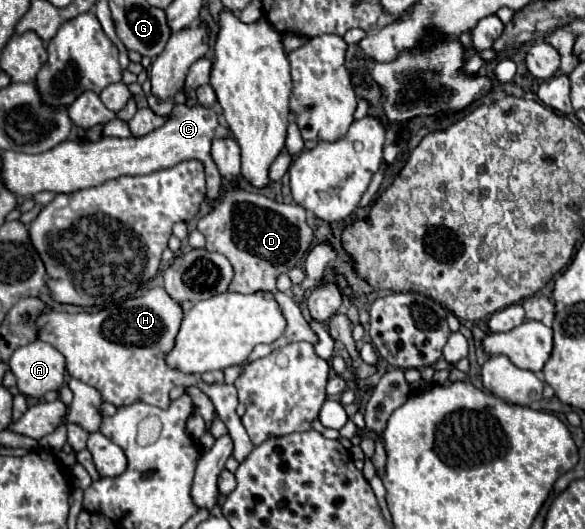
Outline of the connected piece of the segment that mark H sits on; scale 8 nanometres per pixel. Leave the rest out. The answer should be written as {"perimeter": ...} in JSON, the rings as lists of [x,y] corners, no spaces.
{"perimeter":[[[152,287],[140,297],[130,297],[118,307],[100,309],[96,313],[56,313],[48,311],[38,319],[38,339],[56,347],[66,359],[66,371],[70,377],[92,385],[100,391],[102,401],[116,407],[134,401],[144,401],[164,409],[168,405],[168,393],[172,387],[198,387],[214,403],[216,415],[224,421],[234,441],[234,457],[244,461],[244,455],[252,451],[252,443],[244,425],[236,413],[238,395],[236,387],[228,383],[204,383],[200,377],[170,369],[164,355],[174,347],[174,339],[180,329],[184,311],[162,287]]]}

